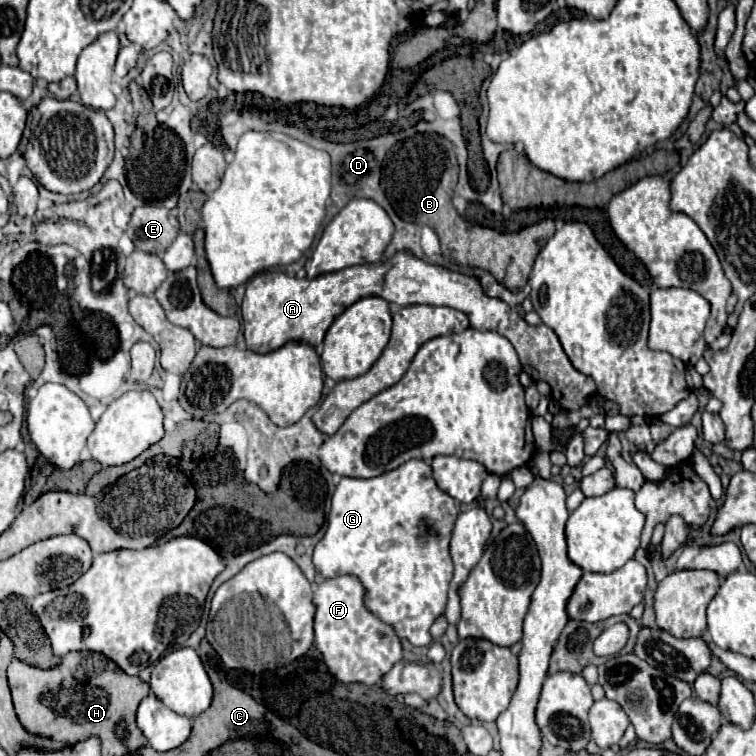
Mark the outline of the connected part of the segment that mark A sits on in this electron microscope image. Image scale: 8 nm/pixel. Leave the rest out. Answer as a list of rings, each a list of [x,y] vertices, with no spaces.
[[[408,251],[396,253],[392,259],[384,263],[366,263],[346,267],[336,273],[326,273],[316,279],[296,279],[284,273],[260,273],[250,279],[246,285],[244,301],[240,305],[244,319],[244,339],[246,347],[254,353],[270,353],[286,345],[288,341],[300,341],[306,345],[320,345],[332,321],[352,303],[362,297],[382,297],[388,303],[396,303],[400,307],[412,303],[428,303],[428,305],[444,305],[456,311],[462,311],[470,319],[470,327],[478,331],[494,331],[506,337],[518,353],[522,369],[534,381],[546,381],[552,387],[552,397],[562,409],[576,411],[586,405],[596,393],[596,383],[582,375],[570,359],[566,357],[556,333],[546,325],[528,325],[516,311],[508,309],[504,301],[496,301],[480,289],[476,277],[468,277],[462,273],[448,271],[438,265],[424,263],[422,259],[412,257]]]

